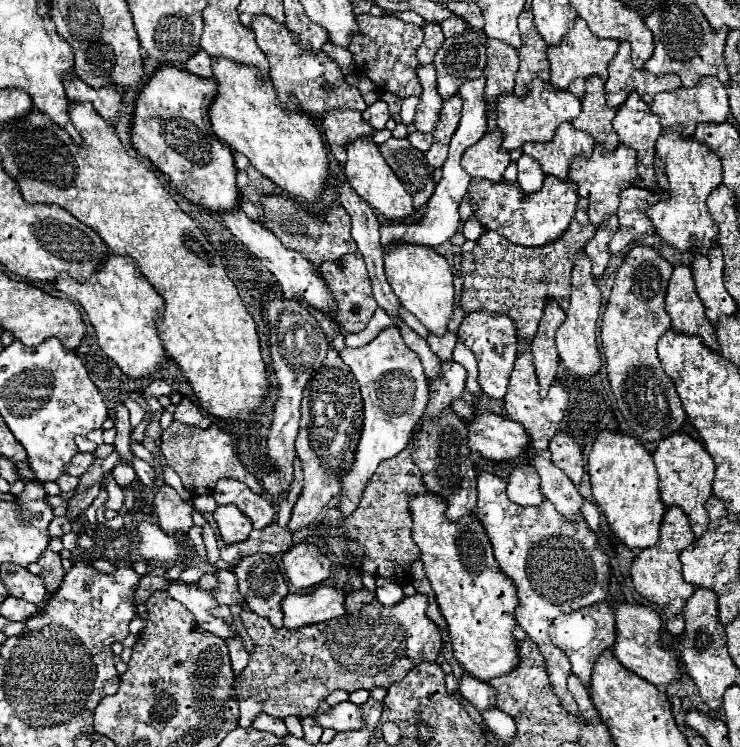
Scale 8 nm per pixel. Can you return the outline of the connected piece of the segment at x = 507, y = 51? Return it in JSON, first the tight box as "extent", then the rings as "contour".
{"extent":[485,40,519,104],"contour":[[[489,40],[487,58],[489,58],[489,62],[485,66],[485,78],[487,78],[485,102],[491,104],[499,96],[513,92],[517,66],[519,66],[519,56],[509,44]]]}

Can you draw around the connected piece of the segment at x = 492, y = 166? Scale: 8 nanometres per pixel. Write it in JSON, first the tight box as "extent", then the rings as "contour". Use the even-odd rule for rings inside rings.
{"extent":[461,132,509,182],"contour":[[[487,132],[479,142],[469,146],[461,158],[463,170],[473,178],[487,178],[491,182],[501,182],[503,172],[509,166],[509,154],[499,152],[501,132]]]}

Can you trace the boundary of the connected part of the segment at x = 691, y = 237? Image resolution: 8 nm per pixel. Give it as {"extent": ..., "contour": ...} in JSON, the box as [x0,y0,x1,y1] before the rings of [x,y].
{"extent":[647,128,721,256],"contour":[[[679,128],[665,130],[657,140],[657,156],[665,162],[665,174],[669,178],[669,198],[657,202],[647,210],[655,232],[673,248],[681,252],[699,252],[707,256],[717,242],[719,230],[707,212],[707,196],[721,186],[721,160],[707,146],[697,140],[685,138]]]}

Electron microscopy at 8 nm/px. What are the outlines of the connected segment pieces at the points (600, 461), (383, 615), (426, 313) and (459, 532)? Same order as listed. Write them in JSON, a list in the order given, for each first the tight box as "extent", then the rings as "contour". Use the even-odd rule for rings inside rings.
[{"extent":[587,430,665,552],"contour":[[[603,430],[593,442],[587,468],[593,486],[593,498],[599,510],[605,514],[615,538],[619,538],[633,552],[655,546],[659,540],[659,524],[663,520],[665,506],[659,498],[659,480],[651,454],[627,434]]]},{"extent":[235,594,443,728],"contour":[[[415,594],[411,598],[405,598],[397,606],[381,606],[377,600],[363,606],[355,614],[345,614],[343,618],[333,618],[331,622],[315,624],[315,626],[303,626],[299,630],[287,630],[287,628],[275,628],[265,618],[243,612],[243,626],[247,634],[255,642],[255,652],[251,654],[249,666],[243,670],[241,676],[235,678],[235,692],[241,706],[241,718],[239,726],[249,728],[257,714],[265,712],[277,718],[285,716],[307,716],[313,714],[319,706],[319,702],[329,696],[333,690],[373,690],[373,688],[389,688],[393,682],[399,682],[405,678],[405,674],[411,670],[411,666],[417,666],[419,662],[435,662],[443,640],[441,632],[435,622],[431,622],[425,616],[427,610],[427,596]]]},{"extent":[385,244,455,336],"contour":[[[393,244],[385,250],[385,276],[405,310],[415,314],[431,334],[443,336],[447,332],[447,324],[455,308],[455,274],[441,254],[427,246]]]},{"extent":[409,492,519,682],"contour":[[[429,492],[413,496],[409,506],[413,514],[413,540],[421,550],[425,574],[447,620],[455,660],[467,674],[483,682],[509,674],[519,666],[519,646],[513,636],[517,626],[517,592],[515,584],[499,570],[483,526],[475,514],[455,524],[447,522],[443,500]]]}]

